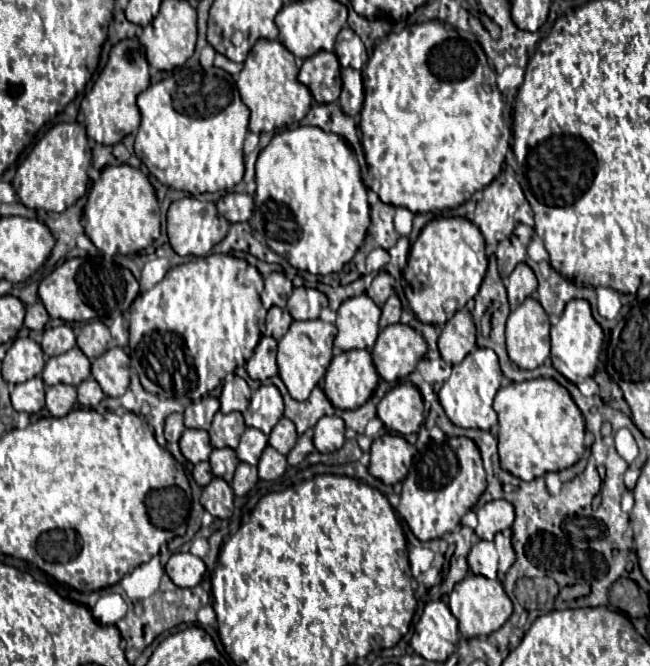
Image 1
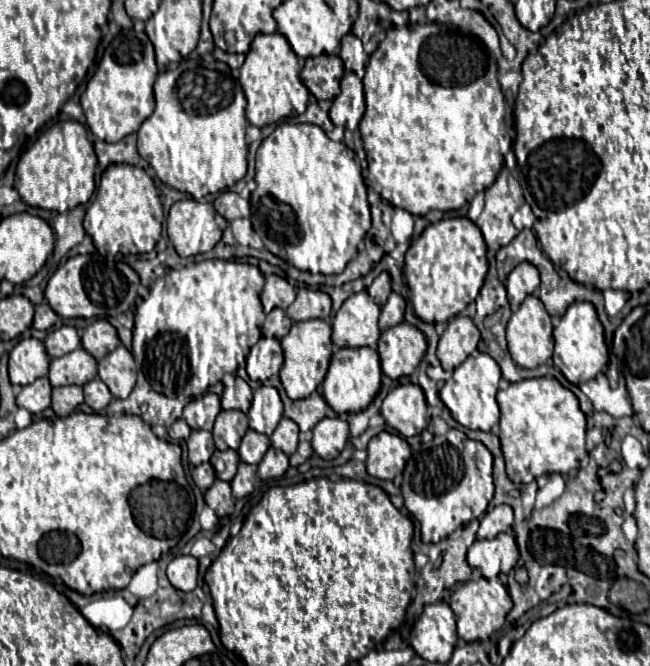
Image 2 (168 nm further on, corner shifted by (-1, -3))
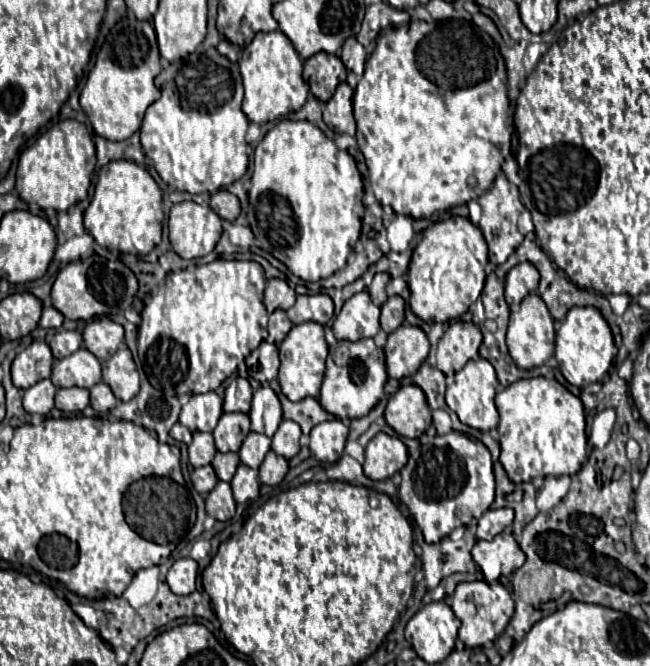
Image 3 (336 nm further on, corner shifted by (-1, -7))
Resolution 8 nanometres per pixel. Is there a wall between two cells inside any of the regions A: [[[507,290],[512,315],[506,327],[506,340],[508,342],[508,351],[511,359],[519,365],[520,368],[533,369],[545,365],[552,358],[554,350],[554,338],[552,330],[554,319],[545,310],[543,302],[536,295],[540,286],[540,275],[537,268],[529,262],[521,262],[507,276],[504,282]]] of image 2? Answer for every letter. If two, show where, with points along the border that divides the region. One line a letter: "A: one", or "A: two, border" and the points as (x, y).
A: two, border (535, 294), (529, 295), (512, 312)

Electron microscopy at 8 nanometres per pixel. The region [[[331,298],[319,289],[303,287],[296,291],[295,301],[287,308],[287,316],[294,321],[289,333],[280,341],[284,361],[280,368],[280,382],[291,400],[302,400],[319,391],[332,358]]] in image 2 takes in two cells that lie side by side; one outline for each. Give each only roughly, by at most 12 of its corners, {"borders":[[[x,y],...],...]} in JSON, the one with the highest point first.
{"borders":[[[303,287],[287,308],[294,322],[331,320],[331,298]],[[329,320],[294,322],[280,341],[291,400],[319,391],[332,358]]]}

